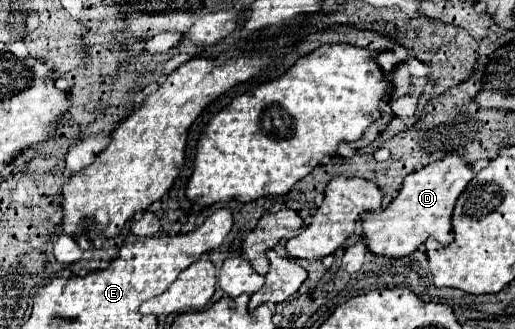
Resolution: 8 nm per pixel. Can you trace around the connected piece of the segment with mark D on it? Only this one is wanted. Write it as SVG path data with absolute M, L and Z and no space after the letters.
M449 153L449 157L425 165L421 171L409 173L403 181L403 189L387 209L367 211L361 215L363 237L367 239L369 251L387 257L405 257L423 245L427 237L435 237L441 245L449 245L455 237L451 225L455 201L473 177L475 171L457 153Z

